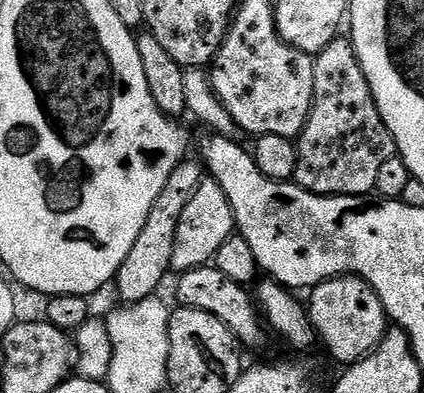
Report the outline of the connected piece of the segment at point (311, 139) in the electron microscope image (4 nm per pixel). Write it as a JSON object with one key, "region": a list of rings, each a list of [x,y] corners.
{"region":[[[349,39],[333,40],[314,56],[314,101],[302,133],[296,137],[298,157],[293,183],[317,196],[369,197],[383,162],[396,155],[394,139],[374,101],[368,78]]]}

